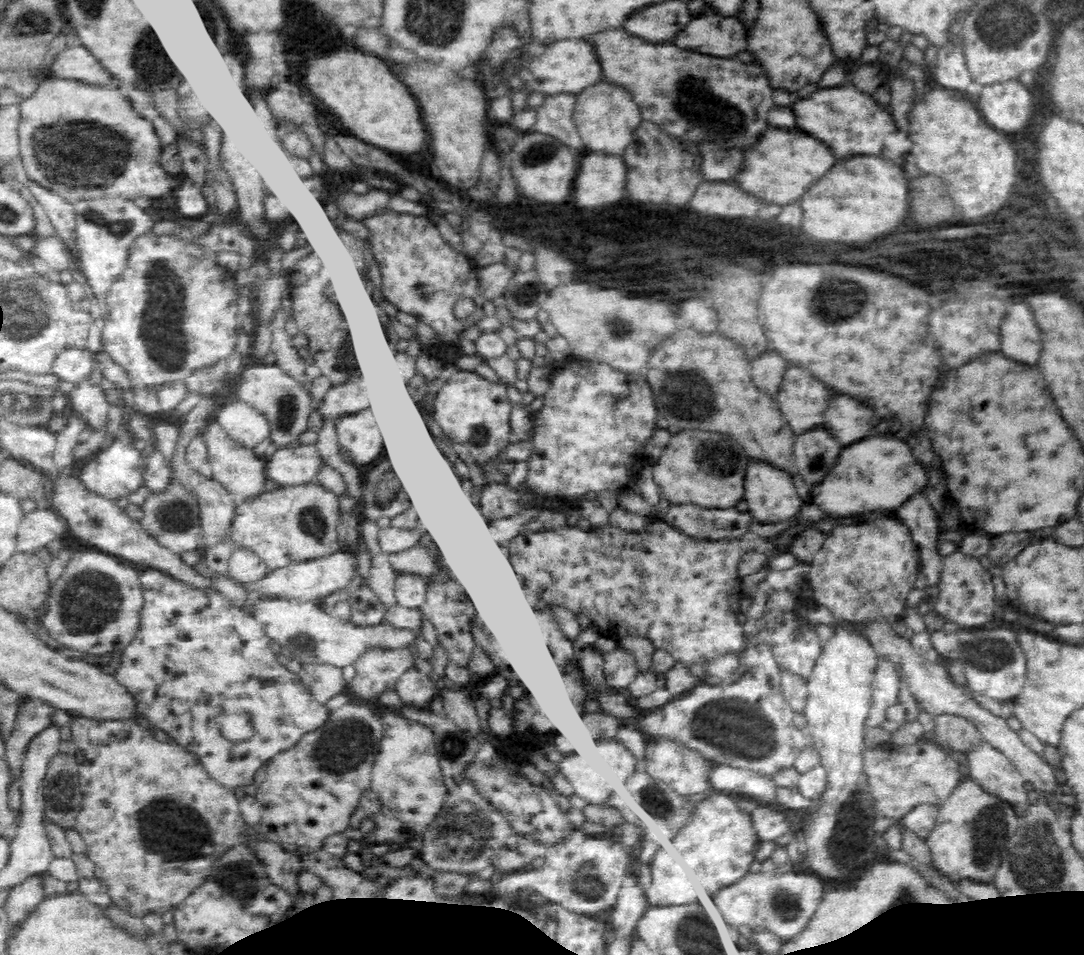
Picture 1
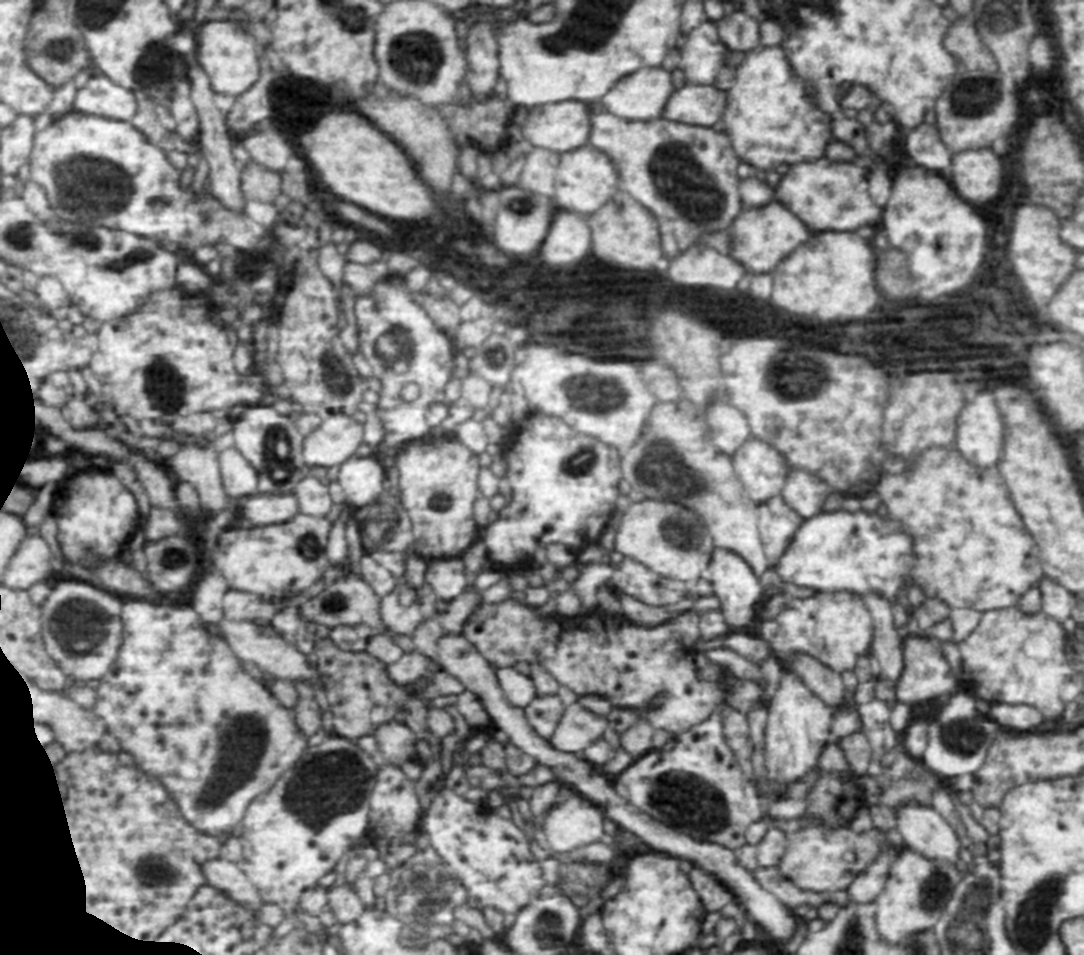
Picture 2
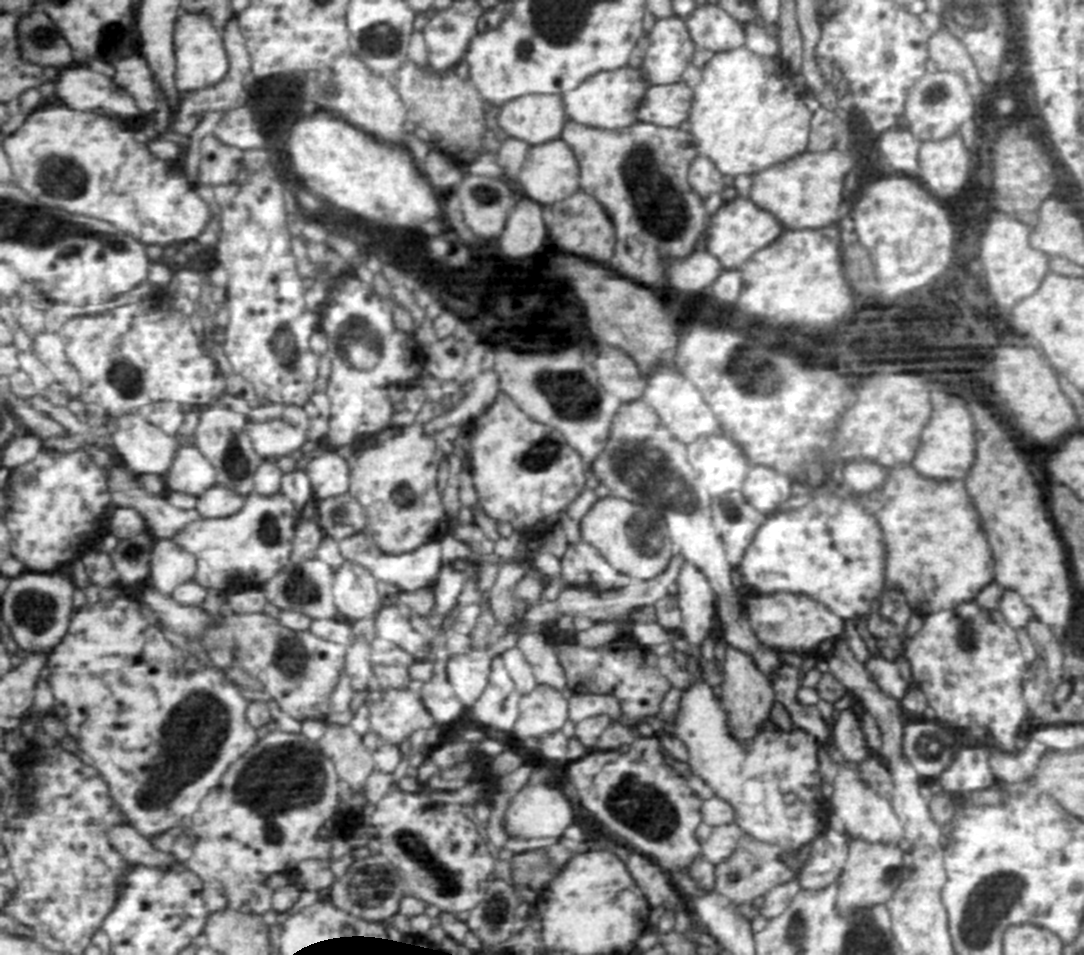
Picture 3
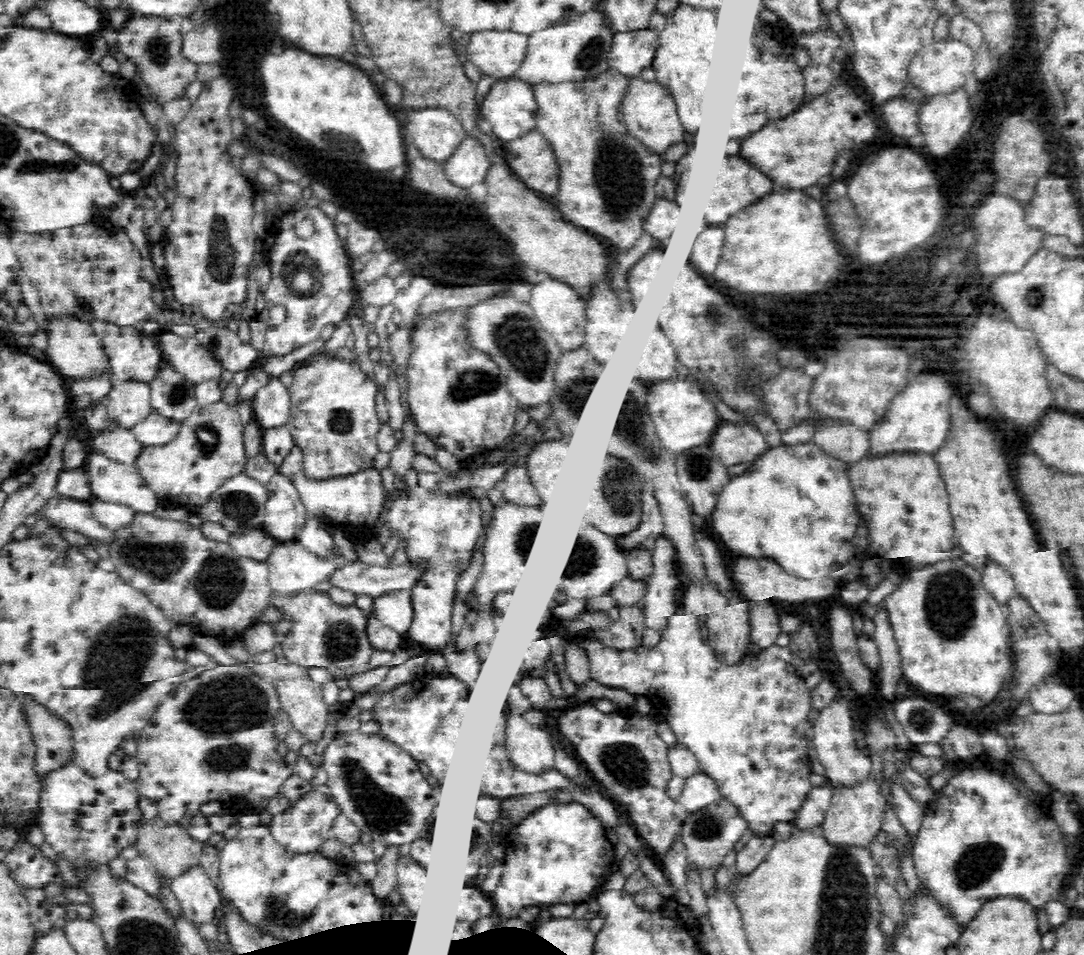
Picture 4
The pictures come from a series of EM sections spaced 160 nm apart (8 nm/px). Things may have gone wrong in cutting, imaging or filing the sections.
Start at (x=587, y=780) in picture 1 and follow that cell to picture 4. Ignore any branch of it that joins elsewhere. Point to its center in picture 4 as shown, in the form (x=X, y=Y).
(x=530, y=747)

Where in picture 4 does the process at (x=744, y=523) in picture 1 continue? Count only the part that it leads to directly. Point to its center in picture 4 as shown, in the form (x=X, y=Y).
(x=515, y=487)

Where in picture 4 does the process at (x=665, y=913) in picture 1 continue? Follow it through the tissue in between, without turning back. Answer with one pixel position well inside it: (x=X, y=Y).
(x=570, y=942)

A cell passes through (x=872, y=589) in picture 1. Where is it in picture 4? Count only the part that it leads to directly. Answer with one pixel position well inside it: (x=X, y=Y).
(x=763, y=583)

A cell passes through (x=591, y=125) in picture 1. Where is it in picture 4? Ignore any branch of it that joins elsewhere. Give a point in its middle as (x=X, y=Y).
(x=510, y=106)

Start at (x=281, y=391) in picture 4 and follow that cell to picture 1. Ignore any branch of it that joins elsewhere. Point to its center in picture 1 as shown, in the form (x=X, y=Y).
(x=364, y=435)

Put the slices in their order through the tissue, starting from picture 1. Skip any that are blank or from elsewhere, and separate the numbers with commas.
1, 2, 3, 4

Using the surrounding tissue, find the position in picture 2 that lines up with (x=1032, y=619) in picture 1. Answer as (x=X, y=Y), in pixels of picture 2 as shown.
(x=989, y=697)

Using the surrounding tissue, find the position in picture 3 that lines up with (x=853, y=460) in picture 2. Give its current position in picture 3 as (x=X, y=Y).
(x=811, y=461)

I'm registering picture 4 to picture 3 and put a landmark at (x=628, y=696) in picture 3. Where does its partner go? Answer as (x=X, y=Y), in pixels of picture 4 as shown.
(x=612, y=648)

